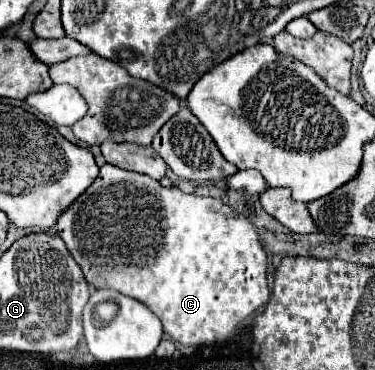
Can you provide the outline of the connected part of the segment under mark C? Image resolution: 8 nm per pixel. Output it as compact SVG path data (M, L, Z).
M104 164L100 168L98 178L92 182L92 186L80 194L60 216L56 222L56 232L60 234L60 238L66 242L66 248L70 250L70 254L74 256L74 260L78 262L78 266L82 268L88 284L92 284L94 288L110 288L116 290L120 294L128 294L130 298L140 300L142 304L146 304L162 322L164 332L186 344L186 346L202 346L202 344L212 344L216 340L226 340L232 336L234 328L246 320L254 310L258 310L262 304L268 302L270 296L270 288L266 282L266 254L260 246L260 238L256 228L252 226L252 222L248 218L244 218L242 214L236 214L228 204L224 204L218 198L212 196L200 196L200 194L184 194L178 188L164 188L160 186L160 182L156 182L154 178L146 176L146 174L136 174L136 172L128 172L128 170L120 170L112 164Z

